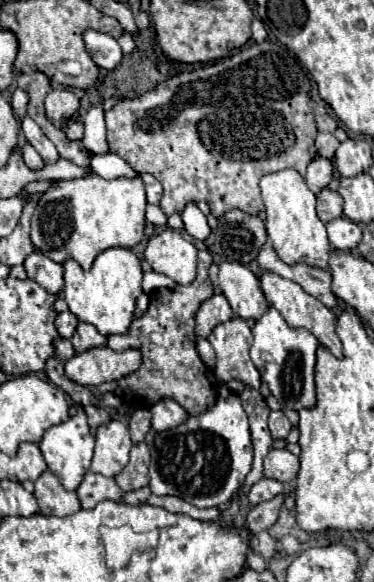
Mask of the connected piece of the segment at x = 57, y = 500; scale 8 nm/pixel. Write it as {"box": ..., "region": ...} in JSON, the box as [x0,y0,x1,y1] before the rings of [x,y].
{"box":[34,471,80,517],"region":[[[50,471],[42,473],[38,477],[38,481],[34,483],[34,497],[38,499],[42,515],[64,517],[64,515],[72,515],[80,509],[80,501],[76,497],[76,493],[66,491],[62,487],[60,479]]]}

